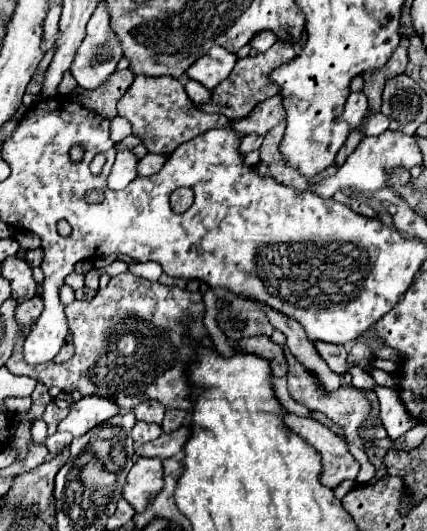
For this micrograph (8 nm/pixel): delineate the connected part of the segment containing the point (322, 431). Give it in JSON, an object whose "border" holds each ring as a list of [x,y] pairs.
{"border":[[[295,414],[285,416],[285,424],[303,436],[313,448],[321,452],[323,460],[323,474],[321,482],[325,486],[335,488],[343,480],[355,480],[359,474],[359,462],[353,458],[353,454],[347,448],[347,440],[343,440],[339,434],[335,434],[331,428],[319,424],[317,420],[299,418]]]}

